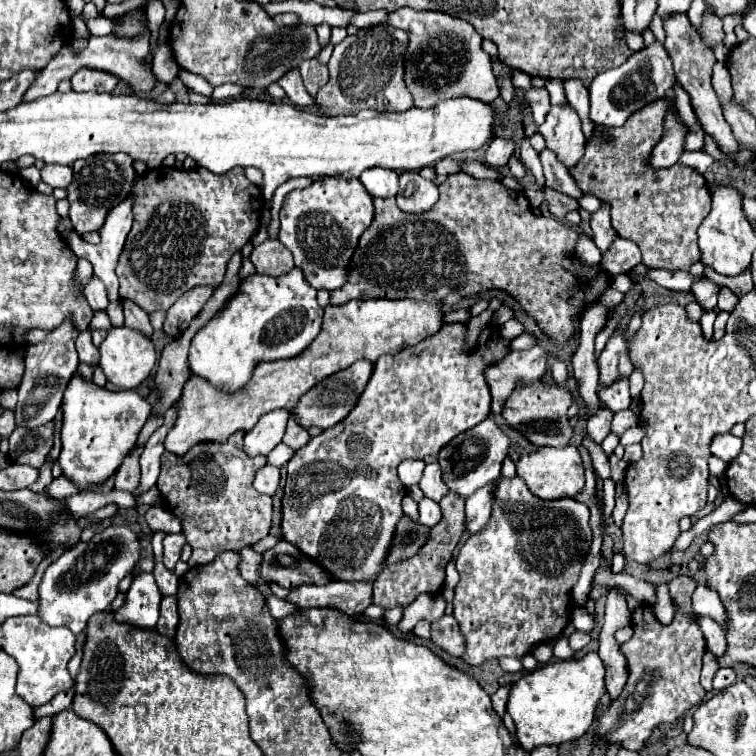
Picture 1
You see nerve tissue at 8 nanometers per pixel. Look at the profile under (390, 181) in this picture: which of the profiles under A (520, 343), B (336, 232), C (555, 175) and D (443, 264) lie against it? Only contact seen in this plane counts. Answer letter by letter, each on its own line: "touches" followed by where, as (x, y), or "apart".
A: apart
B: touches (365, 188)
C: apart
D: touches (384, 197)

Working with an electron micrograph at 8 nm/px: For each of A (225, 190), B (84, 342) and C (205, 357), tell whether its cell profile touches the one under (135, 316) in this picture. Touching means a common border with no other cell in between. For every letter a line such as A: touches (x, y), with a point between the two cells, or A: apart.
A: touches (136, 305)
B: apart
C: apart

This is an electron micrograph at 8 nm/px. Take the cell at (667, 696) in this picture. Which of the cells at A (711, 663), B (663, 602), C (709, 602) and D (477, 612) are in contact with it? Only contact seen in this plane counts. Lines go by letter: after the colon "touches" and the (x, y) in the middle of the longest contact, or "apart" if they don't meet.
A: touches (700, 672)
B: touches (660, 620)
C: touches (691, 601)
D: apart

